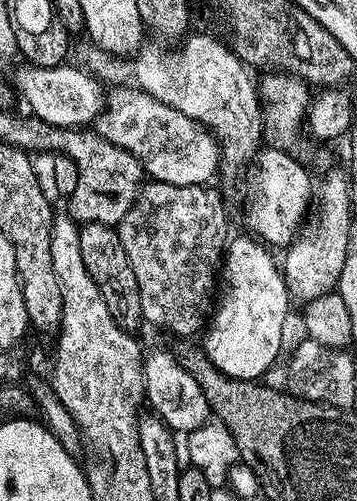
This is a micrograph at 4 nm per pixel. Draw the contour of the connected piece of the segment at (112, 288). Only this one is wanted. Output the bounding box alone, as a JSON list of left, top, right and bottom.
[79,222,144,330]

